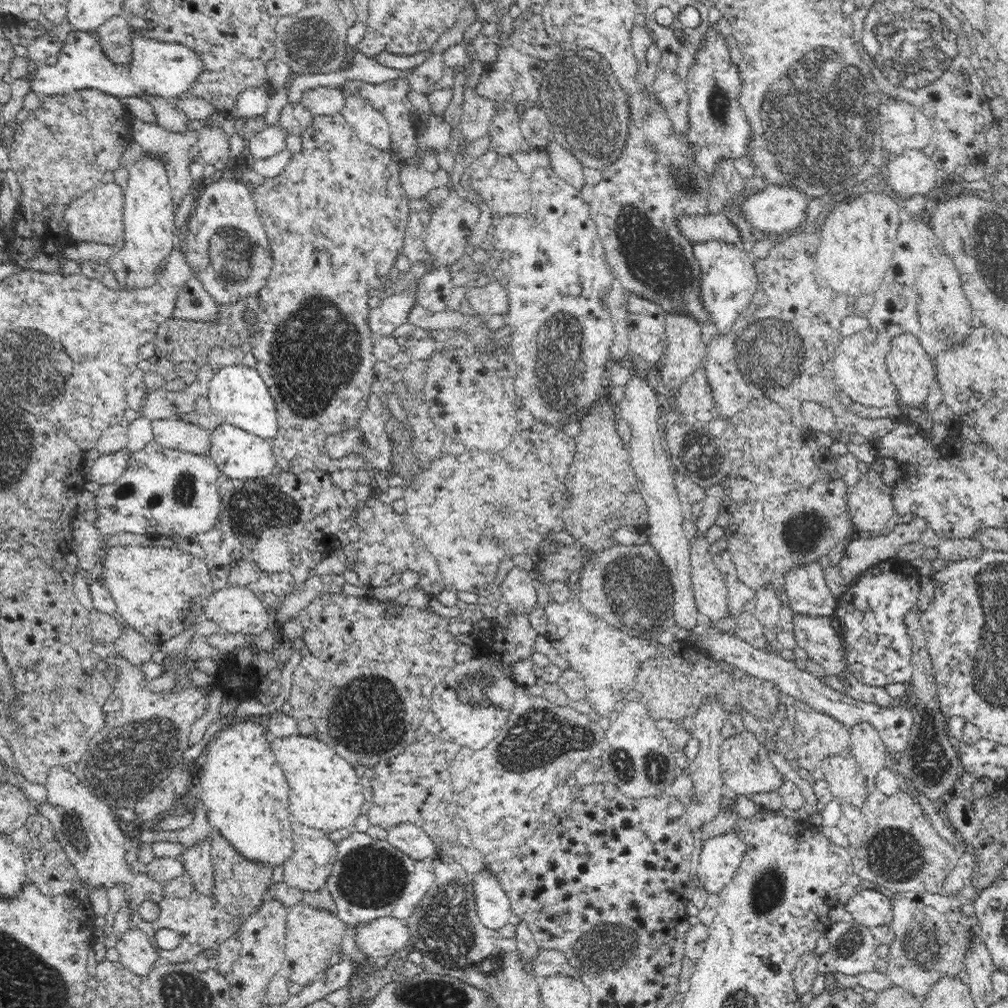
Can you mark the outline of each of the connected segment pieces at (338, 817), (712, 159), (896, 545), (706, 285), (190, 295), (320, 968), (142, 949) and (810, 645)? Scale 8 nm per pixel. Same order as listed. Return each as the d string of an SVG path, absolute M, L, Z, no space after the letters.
M306 735L276 738L271 744L290 784L290 812L294 820L328 834L332 830L353 827L350 824L357 820L365 802L364 787L354 768L326 743L306 738Z
M712 27L705 32L705 36L694 66L688 70L686 83L690 126L686 133L695 163L706 174L712 175L722 159L746 156L751 130L748 119L736 100L740 92L740 73L738 67L730 61L729 46Z
M914 516L910 522L897 524L886 534L854 538L847 544L848 556L839 564L842 581L850 586L870 567L896 558L896 552L901 546L919 541L922 532L928 527L929 523L926 524L922 518Z
M706 241L694 244L694 256L697 256L702 269L702 301L712 317L712 325L720 333L732 331L733 325L741 321L743 311L750 305L756 290L757 274L754 258L744 251L740 244L728 244L723 241Z
M191 266L190 274L190 278L179 289L170 319L214 324L214 320L218 320L222 316L221 308L204 289L202 282L196 278Z
M306 906L292 907L288 910L285 934L285 956L282 972L292 982L306 986L318 978L328 968L329 960L339 952L344 936L344 922L336 913L322 912Z
M131 928L114 947L120 954L119 962L141 977L147 977L156 964L162 962L155 946L142 930Z
M796 615L793 633L800 648L804 648L812 660L828 668L828 674L844 682L845 671L850 669L841 637L830 616Z

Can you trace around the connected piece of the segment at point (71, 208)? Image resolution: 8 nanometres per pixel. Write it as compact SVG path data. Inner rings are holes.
M102 182L83 195L72 199L64 210L69 241L98 242L109 245L118 242L118 238L123 237L125 229L123 225L124 201L124 193L118 183L104 184Z

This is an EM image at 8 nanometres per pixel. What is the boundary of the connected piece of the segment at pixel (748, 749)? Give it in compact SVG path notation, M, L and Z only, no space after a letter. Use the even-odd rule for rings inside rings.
M750 731L723 739L719 750L721 778L726 791L735 795L754 795L778 791L786 780L769 758L766 748L758 743Z

